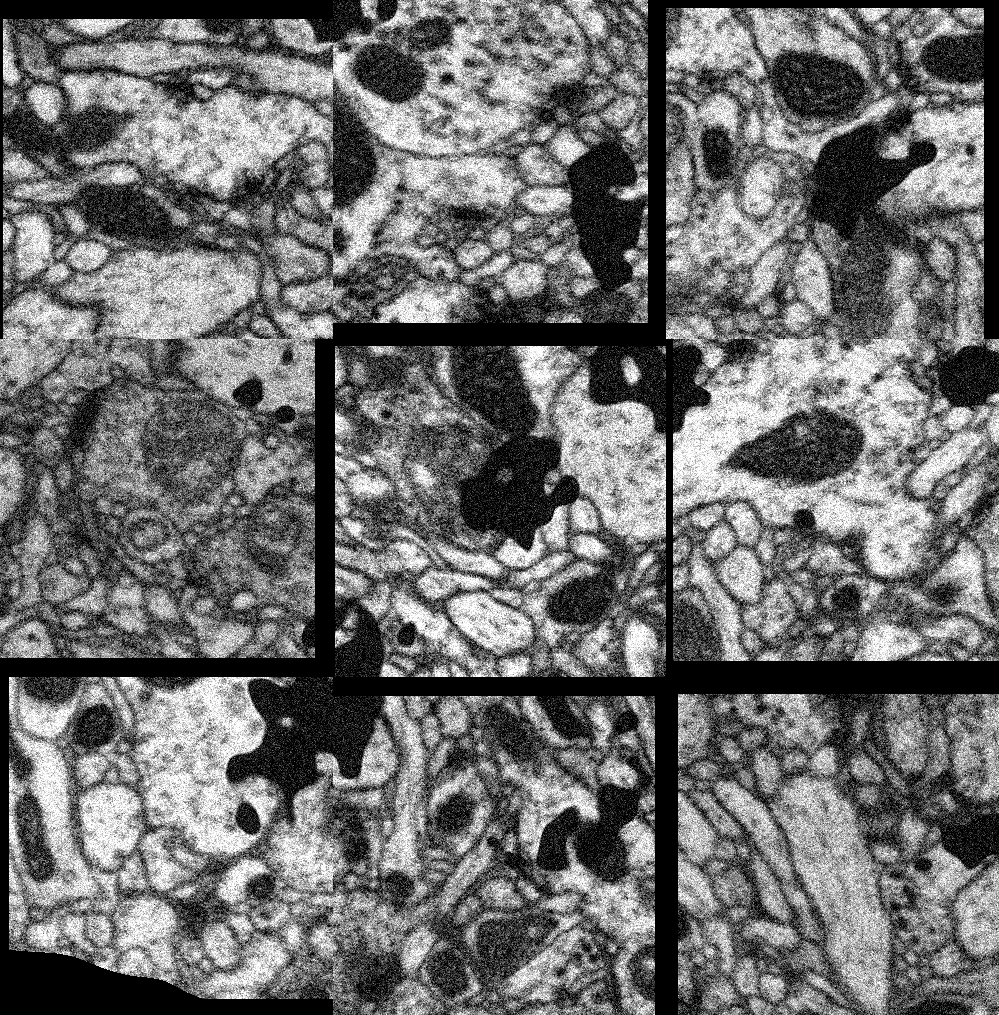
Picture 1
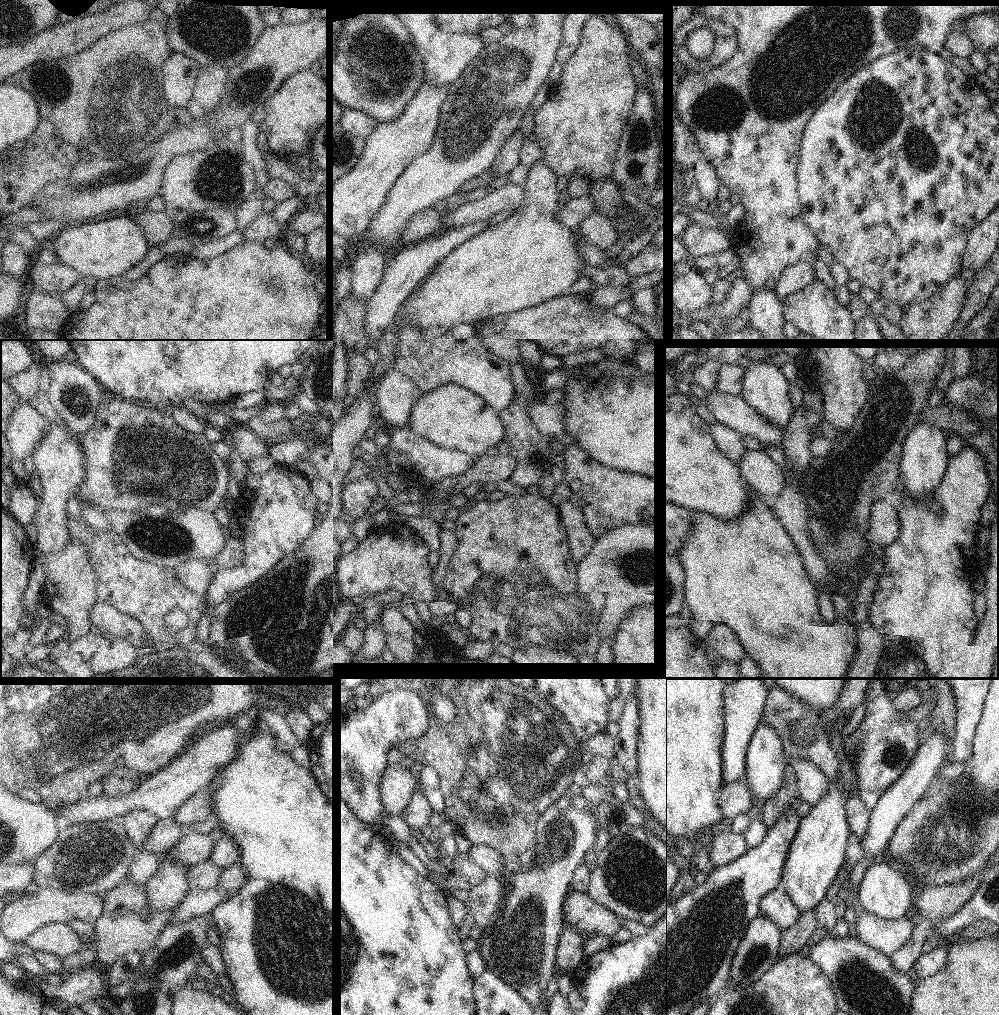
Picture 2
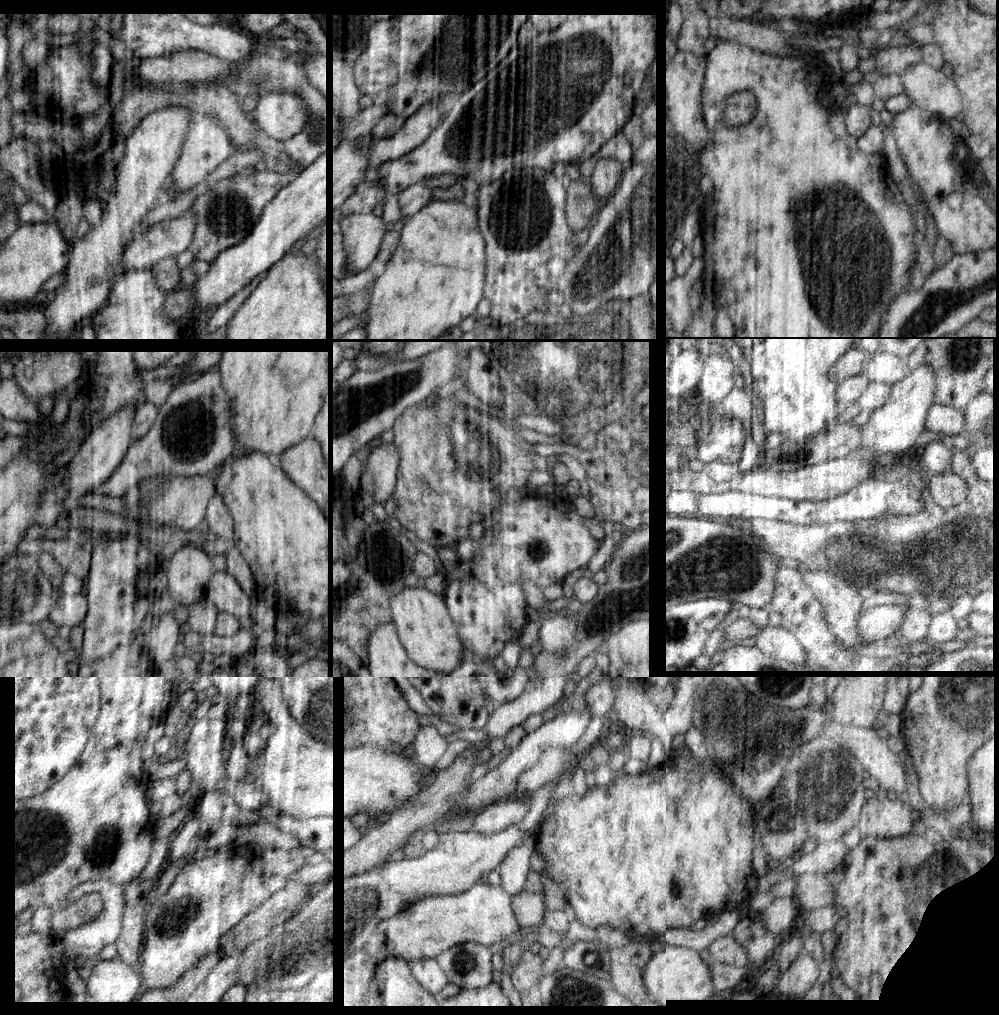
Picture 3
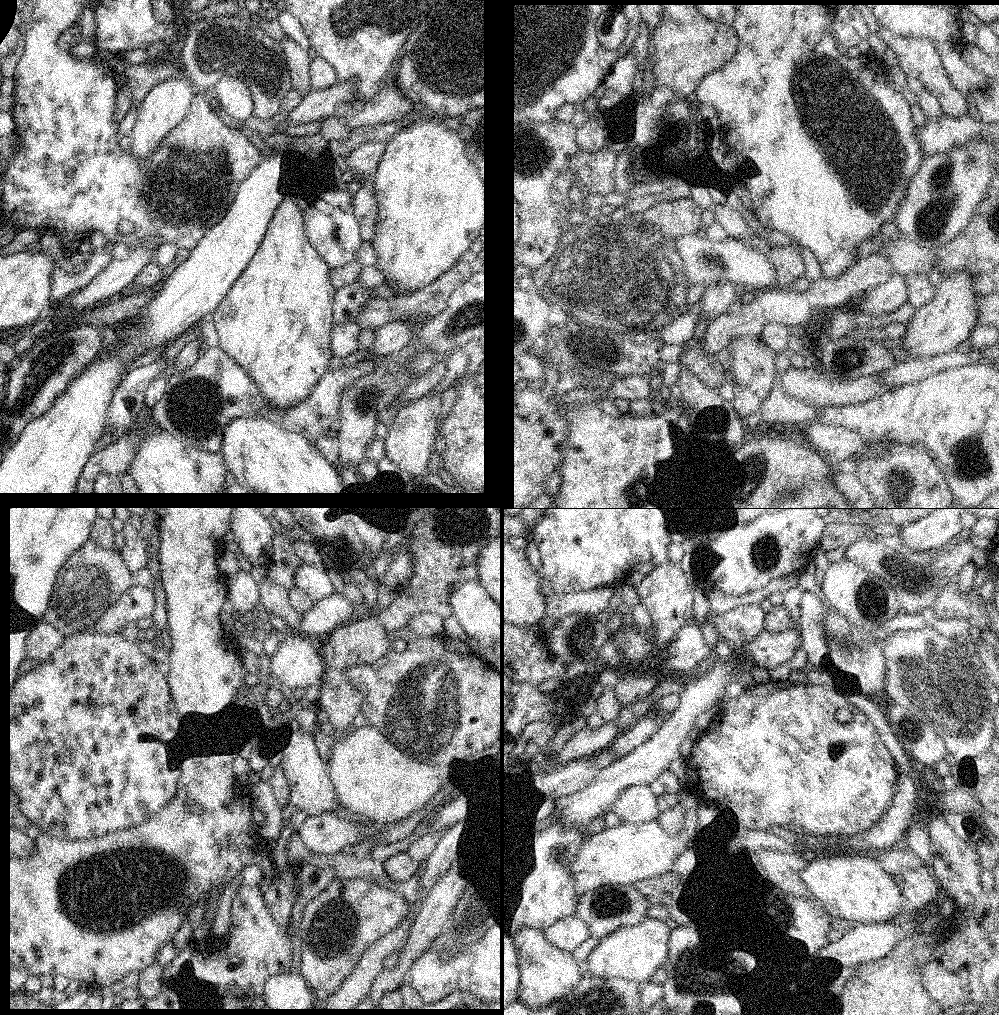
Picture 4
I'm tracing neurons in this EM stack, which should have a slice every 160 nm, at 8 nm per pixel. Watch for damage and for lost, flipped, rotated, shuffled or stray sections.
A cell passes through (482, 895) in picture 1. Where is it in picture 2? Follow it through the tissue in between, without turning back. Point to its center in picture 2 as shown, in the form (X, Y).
(569, 953)

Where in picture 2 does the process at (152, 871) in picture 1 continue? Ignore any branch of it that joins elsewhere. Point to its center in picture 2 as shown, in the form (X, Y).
(45, 311)

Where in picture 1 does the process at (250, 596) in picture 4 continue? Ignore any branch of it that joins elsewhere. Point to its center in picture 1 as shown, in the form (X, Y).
(542, 201)

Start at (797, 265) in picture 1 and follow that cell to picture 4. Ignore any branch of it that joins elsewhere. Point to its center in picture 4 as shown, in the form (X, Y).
(938, 526)

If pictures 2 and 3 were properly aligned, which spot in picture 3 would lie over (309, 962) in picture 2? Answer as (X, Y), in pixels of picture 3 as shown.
(853, 251)

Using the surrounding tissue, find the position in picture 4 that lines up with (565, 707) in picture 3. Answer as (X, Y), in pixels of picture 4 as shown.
(657, 653)

